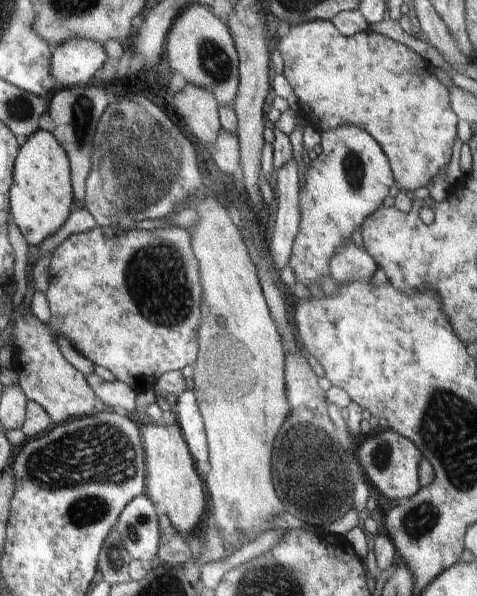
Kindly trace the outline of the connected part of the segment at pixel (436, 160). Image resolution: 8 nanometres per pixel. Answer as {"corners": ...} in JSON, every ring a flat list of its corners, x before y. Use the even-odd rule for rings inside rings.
{"corners":[[313,20,302,24,291,25,289,34,279,40,278,50,284,61,283,75,287,78,291,89,300,101,301,109,299,113,301,117,311,121,311,125,320,132,340,128,346,123,355,124,357,127,363,128,369,135,373,136,373,139,375,139,385,152,394,180,399,183,398,185,400,187,411,192,419,189,419,187,429,187,431,179,438,175,437,171,449,164,453,143,455,143,455,139,458,137,459,119,452,110,448,89,436,78,434,68,429,60,426,60,414,50,401,44,401,42,397,42,383,34,374,34,373,32,367,31,359,32,351,37,341,35,331,20]]}

